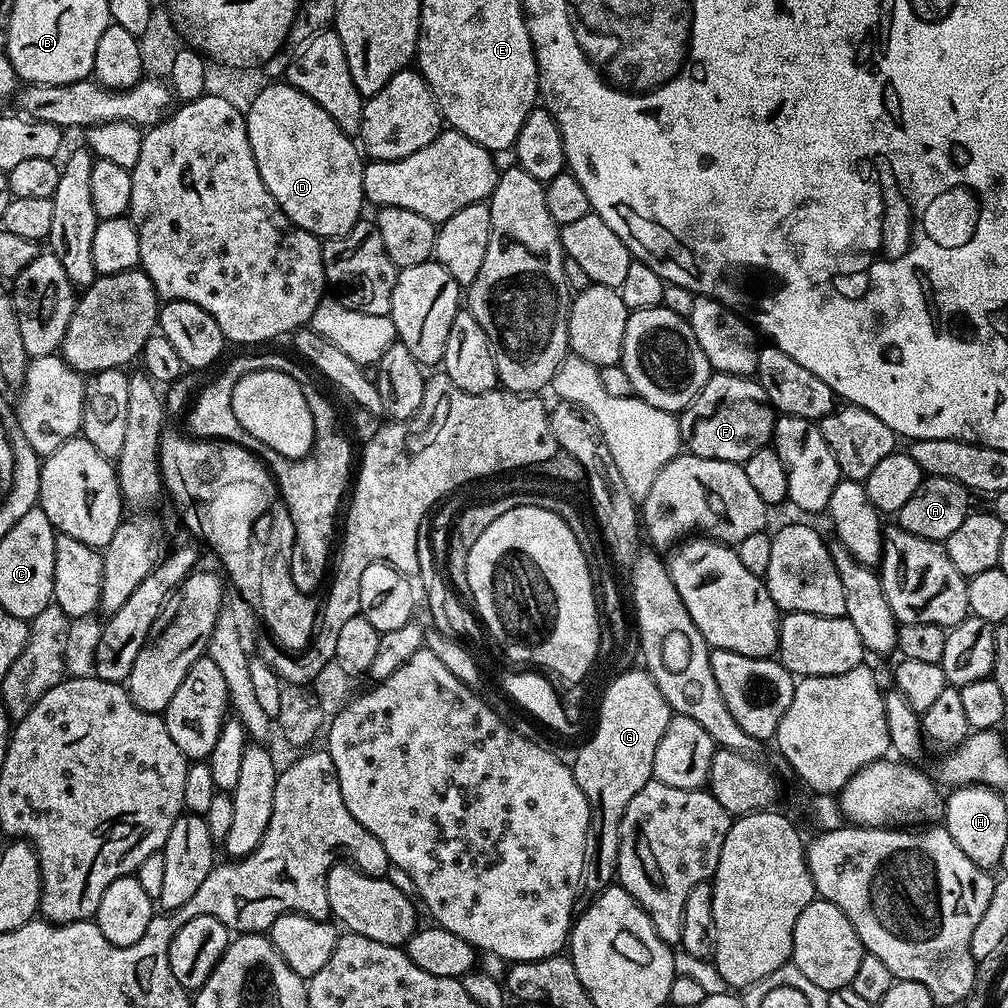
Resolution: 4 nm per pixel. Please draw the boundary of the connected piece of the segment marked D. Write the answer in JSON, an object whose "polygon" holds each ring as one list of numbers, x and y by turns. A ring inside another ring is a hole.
{"polygon":[[268,82,246,113,250,150,278,206,302,230,321,238,350,231,366,208,362,190,365,161,353,137,340,129,302,90,287,82]]}

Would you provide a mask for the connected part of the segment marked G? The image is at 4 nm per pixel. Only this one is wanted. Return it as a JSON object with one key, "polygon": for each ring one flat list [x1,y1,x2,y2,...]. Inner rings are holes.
{"polygon":[[647,669,628,670,616,677,605,690,600,704,600,716,596,730,576,752,576,761,571,761,570,767,582,794,586,794,590,806,590,826,586,834,586,850,584,851,584,878,582,892,591,898,597,892,604,892,613,887,617,879,616,863,618,862,618,846,620,845,620,823,622,814,626,814,626,806,630,806,630,798,642,790,648,781,653,779,654,750,658,741,665,733,674,713,662,697,661,690,647,672]]}

